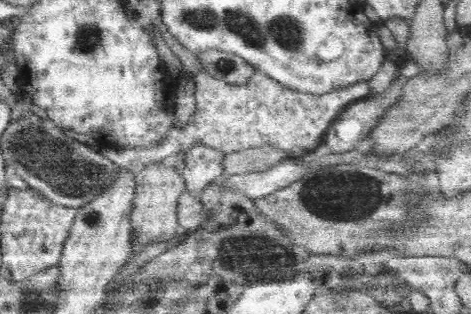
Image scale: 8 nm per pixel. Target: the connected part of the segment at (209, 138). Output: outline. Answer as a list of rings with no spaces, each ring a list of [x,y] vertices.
[[[202,70],[194,78],[196,110],[186,126],[168,130],[168,136],[152,148],[100,146],[98,153],[129,170],[135,177],[146,164],[157,163],[176,152],[183,151],[185,154],[194,144],[205,144],[225,154],[246,148],[273,146],[287,152],[288,156],[301,157],[324,142],[326,130],[348,105],[369,96],[370,86],[369,82],[363,81],[326,94],[308,94],[284,87],[258,70],[245,86],[230,85]]]

